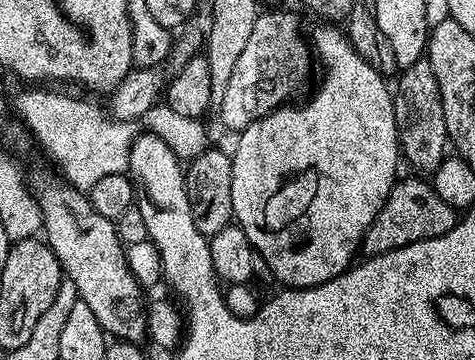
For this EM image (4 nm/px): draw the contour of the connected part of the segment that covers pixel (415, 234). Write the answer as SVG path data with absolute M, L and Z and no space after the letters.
M399 179L388 194L380 214L376 214L372 226L368 226L360 245L361 255L366 258L378 256L381 252L391 252L412 242L448 234L448 230L452 230L452 226L456 226L459 219L455 208L448 206L448 202L444 202L444 198L436 194L433 183Z

